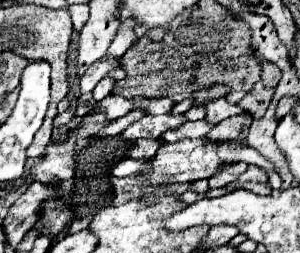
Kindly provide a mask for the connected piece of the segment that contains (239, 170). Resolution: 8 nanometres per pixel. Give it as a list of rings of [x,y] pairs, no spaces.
[[[243,162],[235,164],[235,166],[229,166],[229,168],[223,168],[221,174],[215,174],[211,178],[211,188],[221,188],[221,186],[227,186],[227,184],[235,182],[245,170],[247,170],[247,164],[243,164]]]

